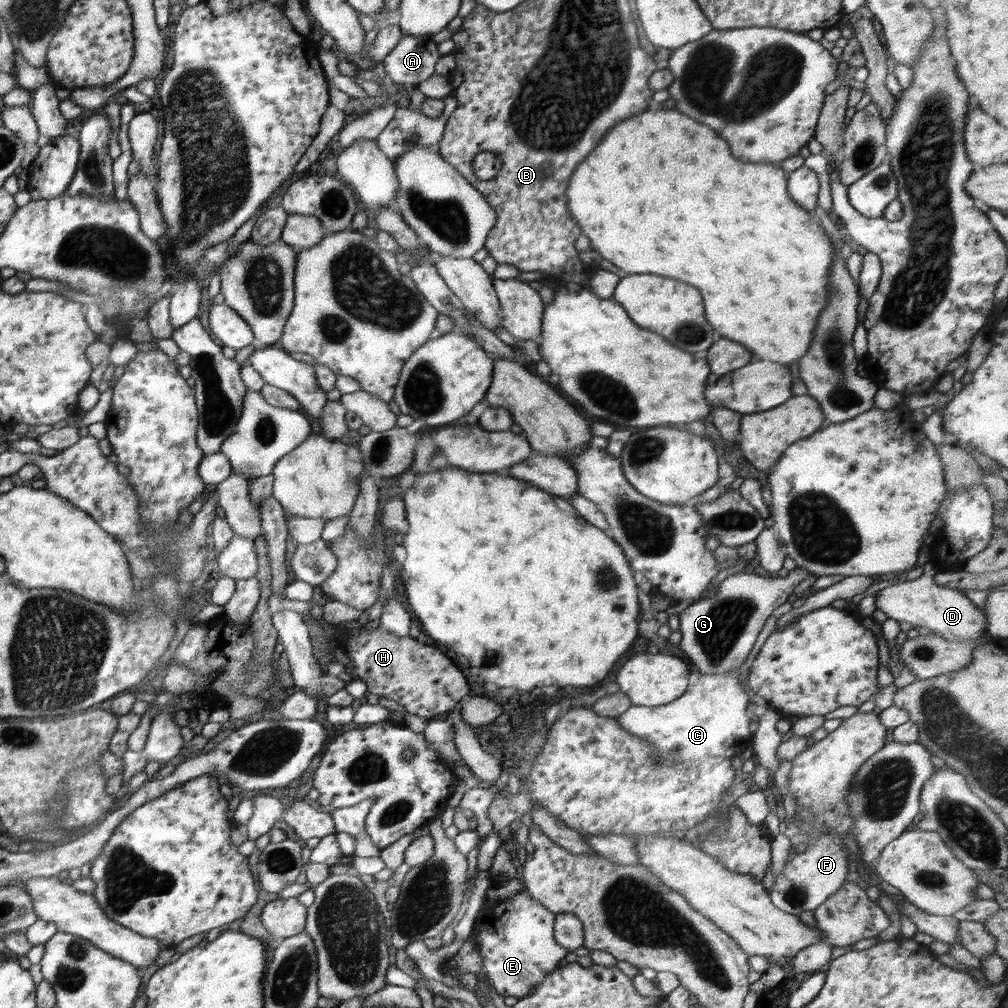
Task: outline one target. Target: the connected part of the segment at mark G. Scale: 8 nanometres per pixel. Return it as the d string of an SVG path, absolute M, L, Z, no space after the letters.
M796 567L789 572L786 577L765 578L755 574L747 569L746 571L728 576L716 587L716 594L708 596L708 598L700 598L694 601L690 606L683 610L679 615L679 631L682 633L682 639L679 644L692 662L697 666L700 673L728 673L730 671L738 671L745 662L748 654L752 652L758 634L762 632L764 624L768 617L772 616L772 612L781 604L788 600L790 594L794 592L794 588L810 575L816 576L806 568Z

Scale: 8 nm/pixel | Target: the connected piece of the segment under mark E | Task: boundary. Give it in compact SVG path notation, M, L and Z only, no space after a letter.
M522 892L496 899L491 907L484 904L470 939L480 951L481 973L488 986L504 997L519 999L531 994L550 972L554 972L558 962L569 953L554 939L555 921L554 912L549 912L540 901Z

